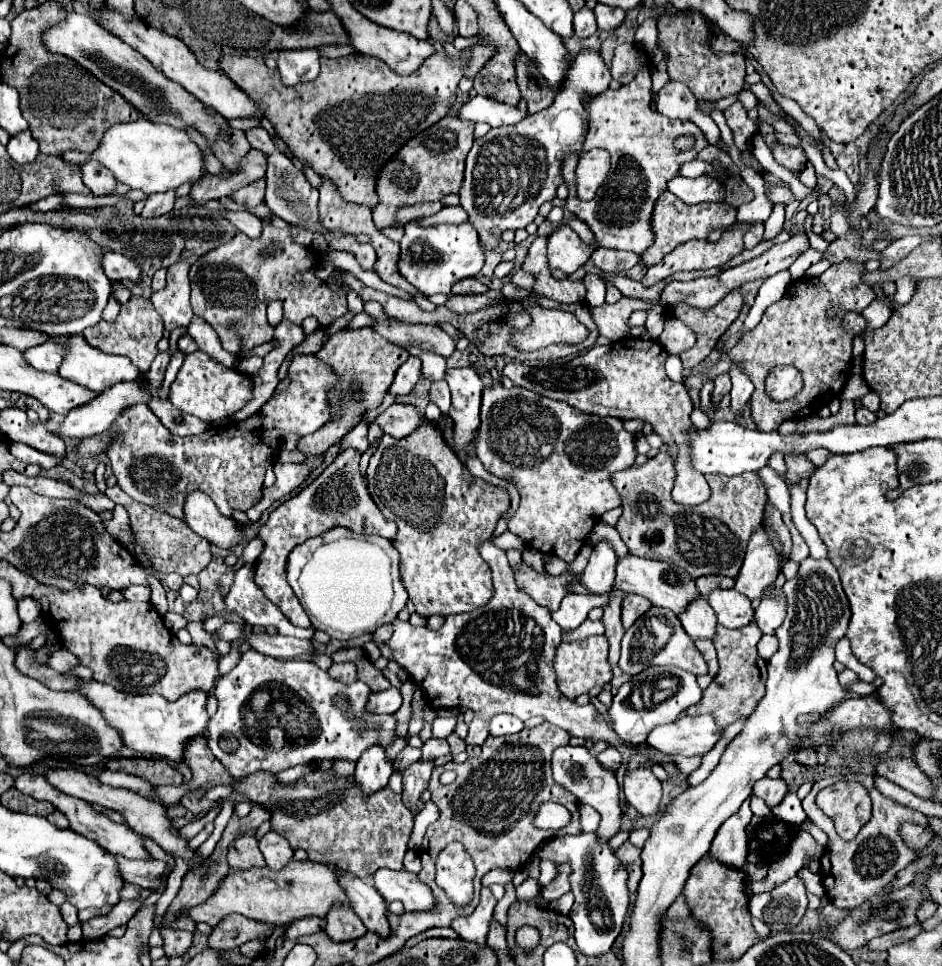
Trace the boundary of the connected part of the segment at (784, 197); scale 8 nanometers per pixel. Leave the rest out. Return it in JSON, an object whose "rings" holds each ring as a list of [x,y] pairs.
{"rings":[[[780,185],[780,187],[772,187],[770,189],[768,199],[772,203],[790,203],[790,201],[794,201],[794,195],[792,195],[792,191],[786,185]]]}

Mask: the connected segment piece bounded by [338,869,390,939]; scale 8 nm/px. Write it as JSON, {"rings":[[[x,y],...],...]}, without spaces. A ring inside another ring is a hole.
{"rings":[[[338,869],[338,879],[344,891],[348,893],[354,913],[362,919],[366,929],[386,939],[390,935],[390,923],[388,923],[388,905],[384,897],[374,889],[372,883],[364,883],[360,877],[354,877],[348,871]]]}

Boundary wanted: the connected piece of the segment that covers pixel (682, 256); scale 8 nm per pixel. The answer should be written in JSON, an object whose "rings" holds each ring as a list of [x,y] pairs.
{"rings":[[[740,223],[738,229],[726,231],[722,239],[716,243],[710,243],[707,240],[692,240],[676,247],[672,253],[664,257],[664,261],[656,263],[654,267],[648,267],[648,271],[642,277],[642,285],[646,287],[656,285],[658,281],[678,271],[722,267],[744,249],[742,235],[746,233],[746,229],[748,229],[748,223]]]}

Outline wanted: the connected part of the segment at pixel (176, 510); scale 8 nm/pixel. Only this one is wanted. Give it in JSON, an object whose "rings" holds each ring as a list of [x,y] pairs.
{"rings":[[[308,355],[290,361],[286,379],[290,381],[288,387],[274,393],[254,417],[210,427],[194,437],[172,435],[158,417],[152,415],[146,403],[126,407],[110,425],[116,437],[104,449],[120,489],[134,501],[178,519],[182,519],[184,501],[192,491],[208,493],[226,517],[234,511],[248,511],[262,499],[264,473],[268,461],[276,457],[282,439],[288,433],[314,433],[328,421],[330,405],[326,401],[326,389],[336,383],[336,373],[326,369],[316,355]]]}

